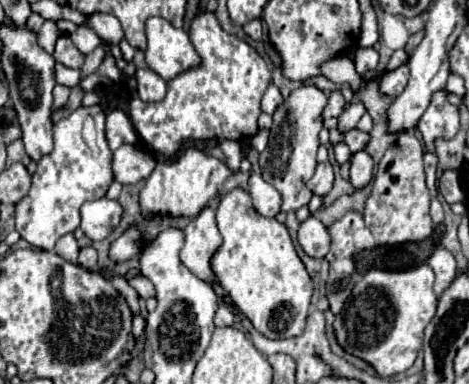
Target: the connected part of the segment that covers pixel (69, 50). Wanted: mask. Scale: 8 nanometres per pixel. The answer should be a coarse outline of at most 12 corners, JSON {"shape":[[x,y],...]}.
{"shape":[[68,35],[58,37],[54,59],[80,69],[84,55]]}

